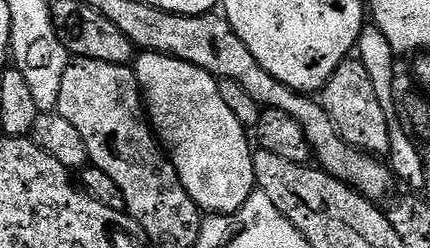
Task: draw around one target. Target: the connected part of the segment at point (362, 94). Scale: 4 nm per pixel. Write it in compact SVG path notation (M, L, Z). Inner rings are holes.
M357 57L345 59L336 69L336 73L328 77L328 81L322 86L320 92L320 102L344 142L366 155L389 156L388 121L391 116L384 109L380 109L376 89L368 77L368 69L364 69L364 65Z

